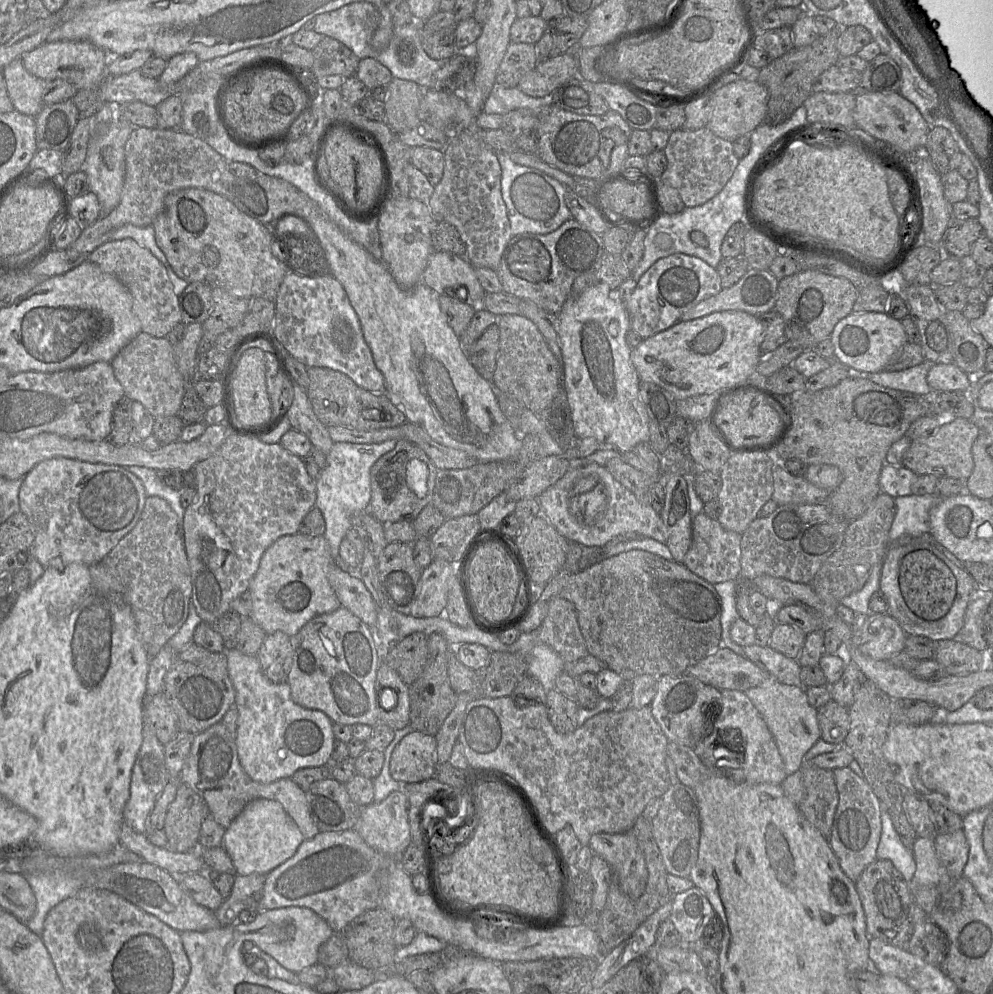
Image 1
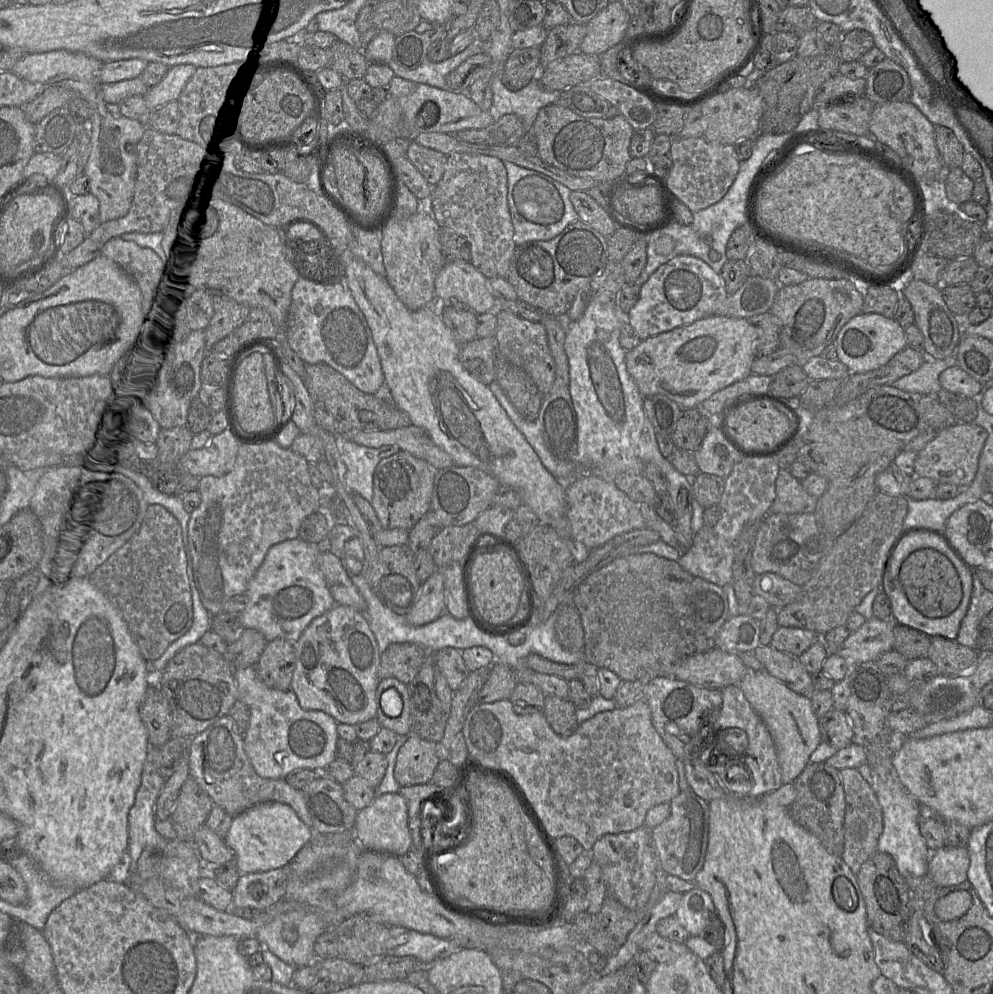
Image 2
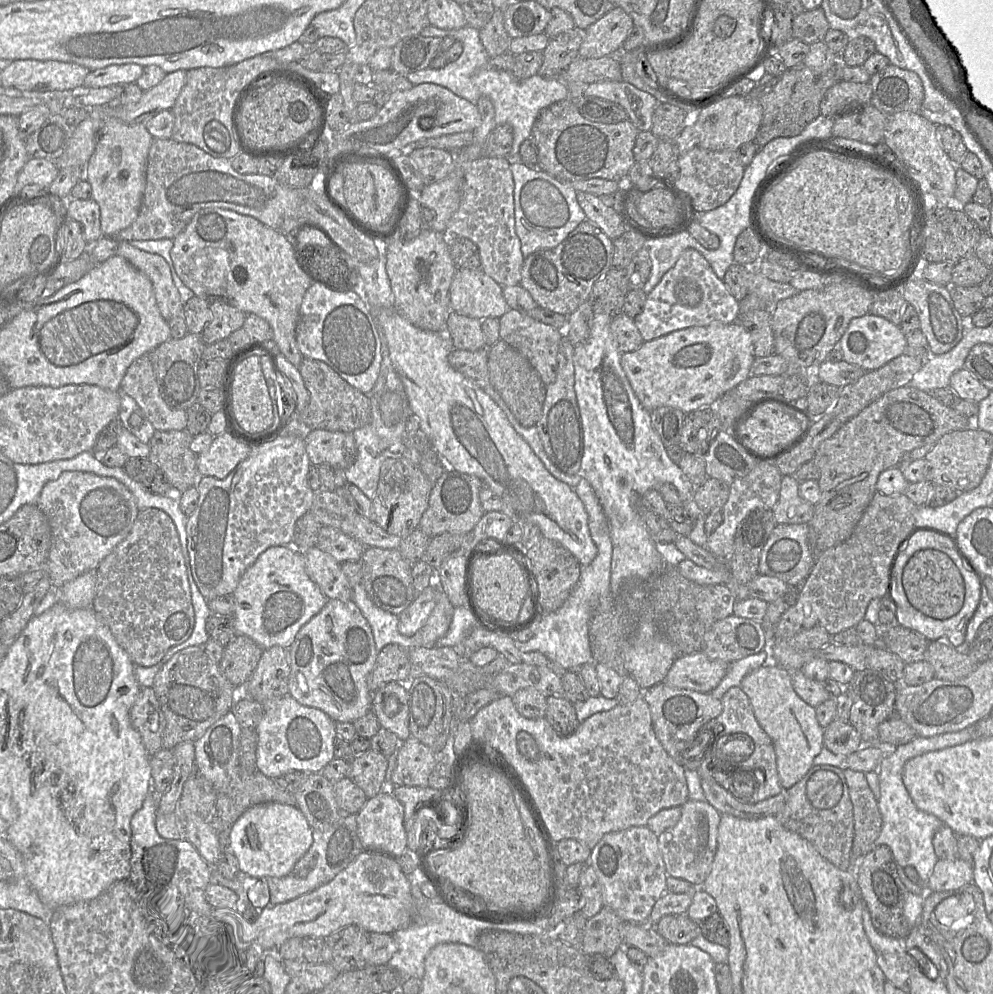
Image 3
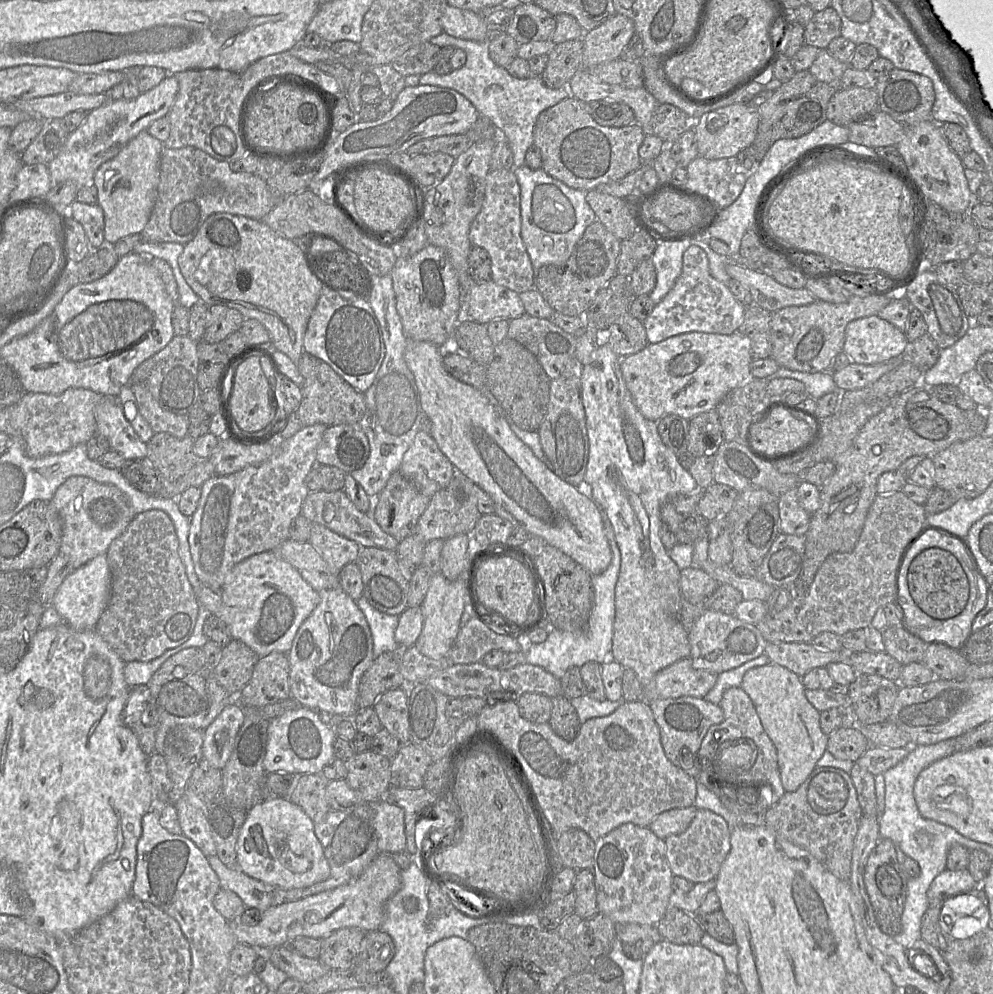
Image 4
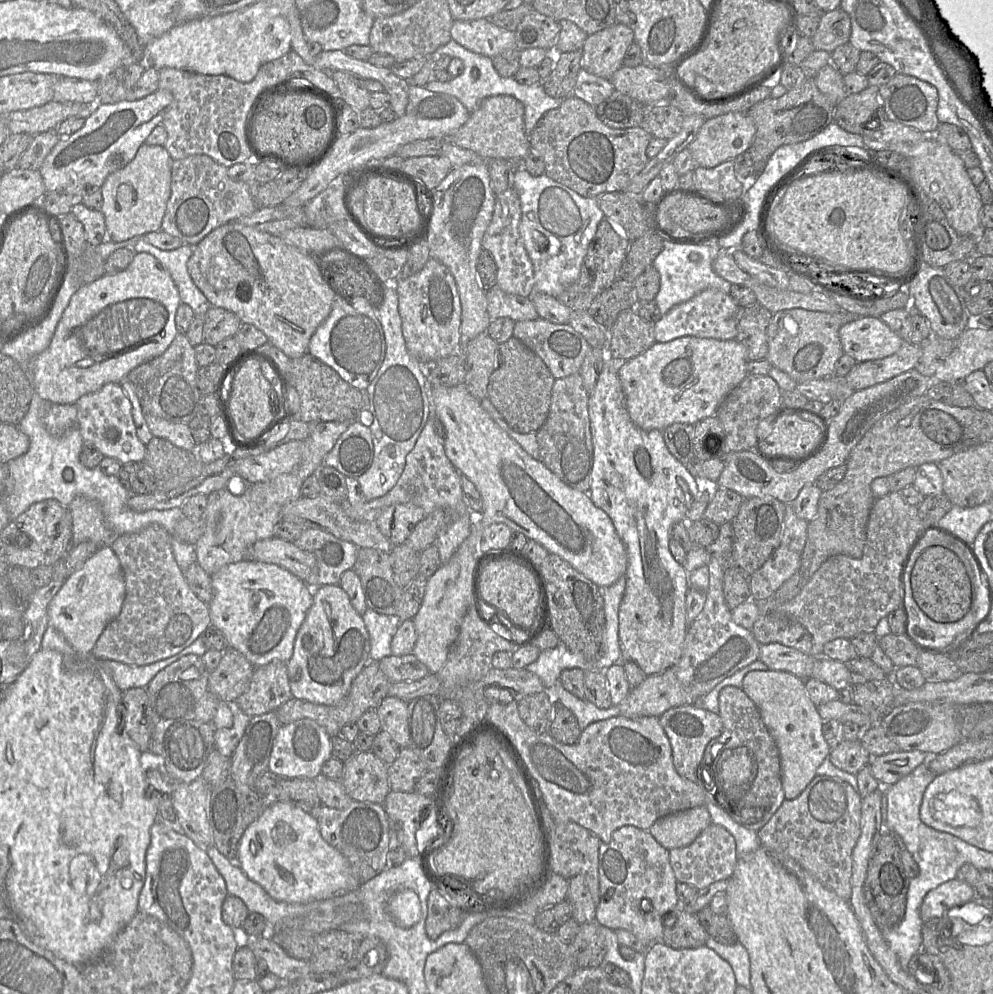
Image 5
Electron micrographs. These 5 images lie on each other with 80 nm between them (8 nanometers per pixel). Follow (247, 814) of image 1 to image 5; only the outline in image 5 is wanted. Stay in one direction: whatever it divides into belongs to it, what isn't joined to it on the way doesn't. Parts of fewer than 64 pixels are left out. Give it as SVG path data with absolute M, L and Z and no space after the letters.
M270 801L260 816L244 831L237 849L237 864L274 900L304 904L354 891L361 885L348 859L321 836L316 819L303 809L283 801Z

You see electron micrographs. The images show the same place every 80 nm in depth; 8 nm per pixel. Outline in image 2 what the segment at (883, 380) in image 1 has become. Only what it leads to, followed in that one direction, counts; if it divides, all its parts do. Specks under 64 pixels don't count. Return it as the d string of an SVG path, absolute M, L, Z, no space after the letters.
M955 352L949 357L937 360L925 355L924 363L914 372L901 377L891 386L903 391L934 395L940 391L940 374L947 368L957 365Z

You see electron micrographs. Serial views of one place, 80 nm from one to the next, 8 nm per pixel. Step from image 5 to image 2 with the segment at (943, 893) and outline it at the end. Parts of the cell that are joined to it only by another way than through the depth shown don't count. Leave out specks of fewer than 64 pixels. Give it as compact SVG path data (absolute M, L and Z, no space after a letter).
M946 845L931 851L928 875L937 887L958 885L966 880L970 858L967 847Z

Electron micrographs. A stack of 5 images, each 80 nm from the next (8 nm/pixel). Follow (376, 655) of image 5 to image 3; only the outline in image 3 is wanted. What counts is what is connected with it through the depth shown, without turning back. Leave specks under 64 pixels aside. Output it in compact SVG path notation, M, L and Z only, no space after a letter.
M362 583L353 588L352 601L368 621L378 652L389 644L398 644L405 648L422 647L420 630L412 636L399 633L399 617L376 606L368 597Z

